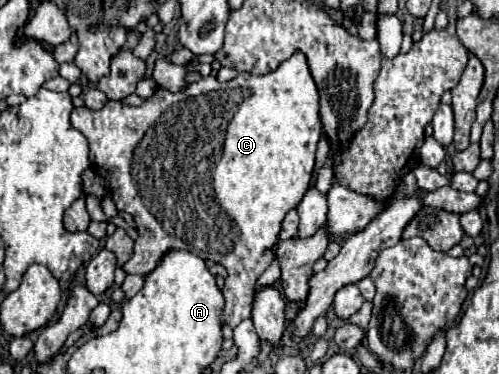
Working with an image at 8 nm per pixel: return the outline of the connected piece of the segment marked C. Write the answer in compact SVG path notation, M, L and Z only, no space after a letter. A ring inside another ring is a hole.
M295 53L267 75L241 73L231 83L219 83L209 75L177 93L159 87L155 95L139 107L119 101L107 101L99 111L77 107L71 113L71 123L87 137L91 167L109 181L117 209L129 213L137 223L139 237L133 257L123 265L123 271L147 275L159 265L159 259L163 259L167 251L191 251L227 269L223 289L225 323L235 327L243 319L249 319L255 281L275 259L273 247L279 237L281 221L301 203L309 189L315 149L323 133L319 93L305 55ZM207 213L213 215L211 225L205 225L199 217Z

